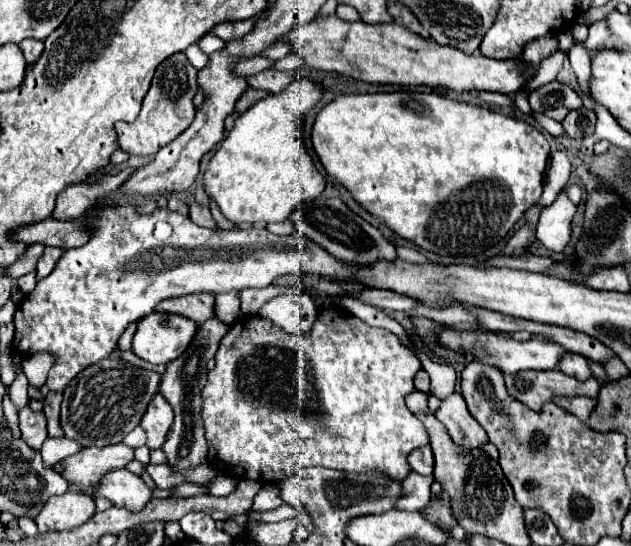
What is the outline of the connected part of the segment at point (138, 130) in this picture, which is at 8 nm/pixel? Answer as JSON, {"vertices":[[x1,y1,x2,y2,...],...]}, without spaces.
{"vertices":[[177,53,165,59,155,71,151,89,143,99,143,109,139,117,132,123,122,121,115,123,119,148,127,151,129,155,155,155,163,145,179,137,193,123,195,91,197,91,197,69,187,61,185,53]]}

